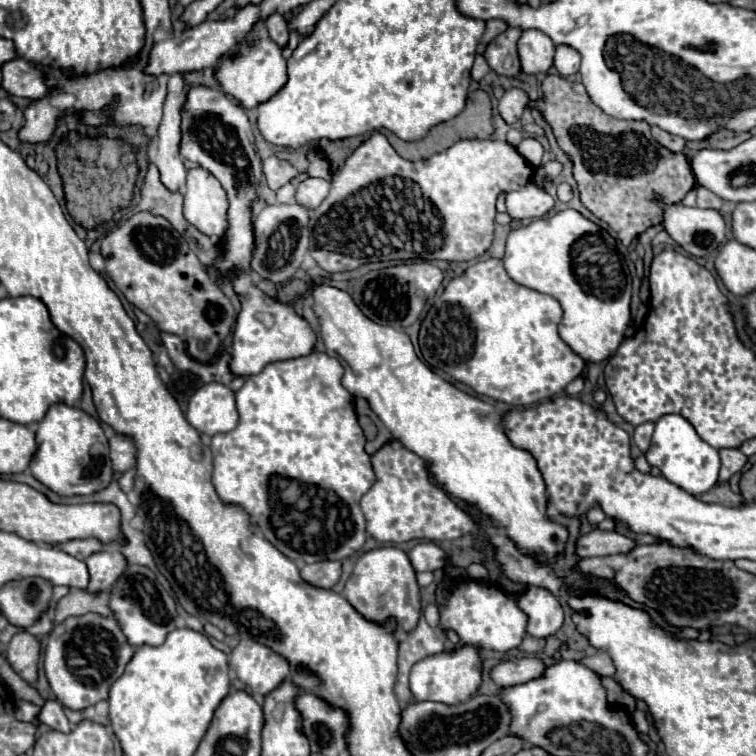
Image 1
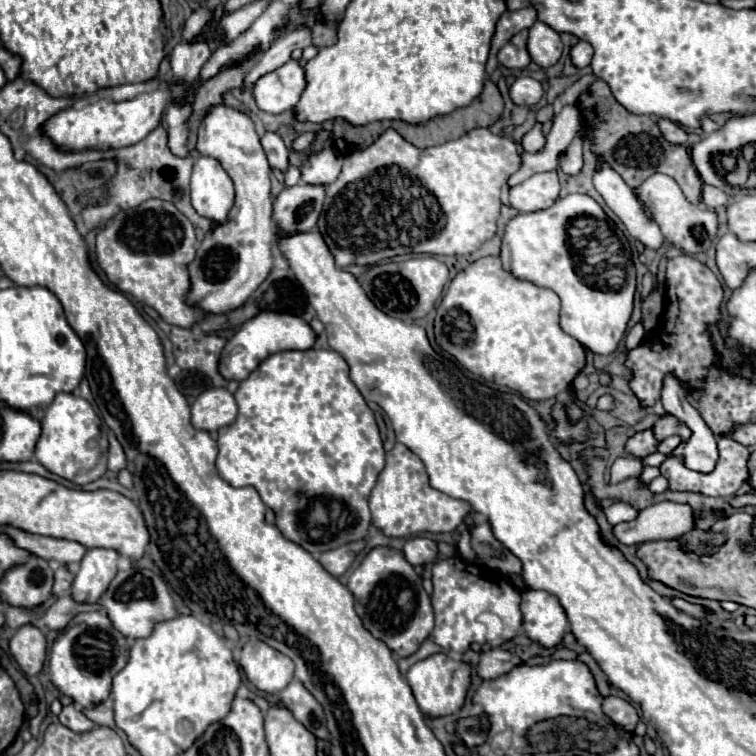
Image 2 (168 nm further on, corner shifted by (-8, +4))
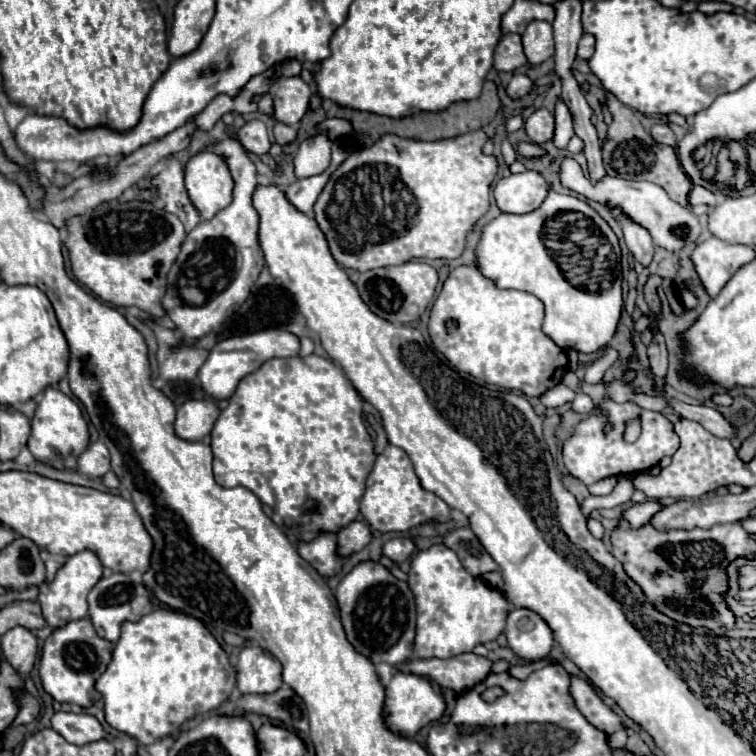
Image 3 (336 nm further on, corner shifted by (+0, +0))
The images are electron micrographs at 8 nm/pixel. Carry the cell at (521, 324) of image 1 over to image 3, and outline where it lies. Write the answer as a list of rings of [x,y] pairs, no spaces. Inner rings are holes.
[[[458,266],[446,278],[442,292],[438,294],[432,312],[428,332],[436,351],[444,354],[449,364],[458,372],[472,374],[488,384],[504,386],[508,390],[520,390],[526,396],[542,396],[546,390],[560,384],[566,368],[568,358],[562,348],[558,348],[544,332],[542,332],[542,318],[544,318],[544,304],[520,290],[502,290],[492,284],[476,266]]]

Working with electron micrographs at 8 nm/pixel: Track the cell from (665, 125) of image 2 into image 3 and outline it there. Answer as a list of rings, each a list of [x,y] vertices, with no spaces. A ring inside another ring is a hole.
[[[654,124],[652,130],[650,130],[650,134],[652,134],[652,138],[654,138],[656,142],[660,142],[660,144],[676,146],[676,136],[674,136],[674,132],[670,130],[668,124]]]

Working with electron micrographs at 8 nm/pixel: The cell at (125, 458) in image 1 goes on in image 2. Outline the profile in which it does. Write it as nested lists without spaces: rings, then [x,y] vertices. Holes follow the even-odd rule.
[[[108,432],[108,440],[110,440],[110,450],[108,450],[108,470],[120,472],[122,468],[126,468],[126,454],[124,454],[120,442],[116,440],[116,436],[114,436],[112,432]]]

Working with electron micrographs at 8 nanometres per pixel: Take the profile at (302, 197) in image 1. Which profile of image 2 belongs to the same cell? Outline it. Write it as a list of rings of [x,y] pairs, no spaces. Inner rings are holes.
[[[328,148],[316,152],[302,166],[302,182],[314,186],[330,186],[338,178],[340,168],[342,168],[342,158],[336,154],[336,150]]]

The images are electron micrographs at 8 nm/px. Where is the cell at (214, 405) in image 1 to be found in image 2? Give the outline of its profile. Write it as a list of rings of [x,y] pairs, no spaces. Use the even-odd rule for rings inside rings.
[[[226,388],[204,390],[192,404],[192,424],[212,432],[232,424],[238,416],[238,404]]]

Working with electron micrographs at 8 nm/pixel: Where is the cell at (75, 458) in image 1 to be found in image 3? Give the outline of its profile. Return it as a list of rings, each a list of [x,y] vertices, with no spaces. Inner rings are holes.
[[[48,386],[42,392],[32,418],[32,434],[28,440],[28,448],[32,456],[54,468],[62,468],[62,466],[74,468],[76,456],[80,456],[80,452],[84,452],[88,444],[90,444],[88,424],[82,418],[82,410],[78,408],[78,404],[72,398],[68,398],[64,392]]]

